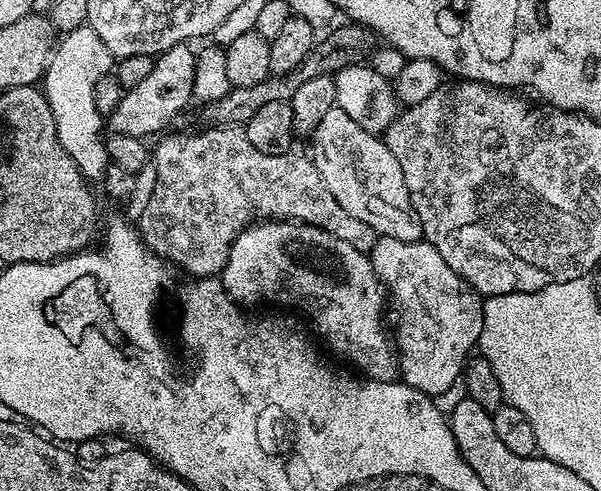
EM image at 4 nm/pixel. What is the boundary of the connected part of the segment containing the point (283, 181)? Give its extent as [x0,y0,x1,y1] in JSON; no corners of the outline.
[137,126,377,277]

